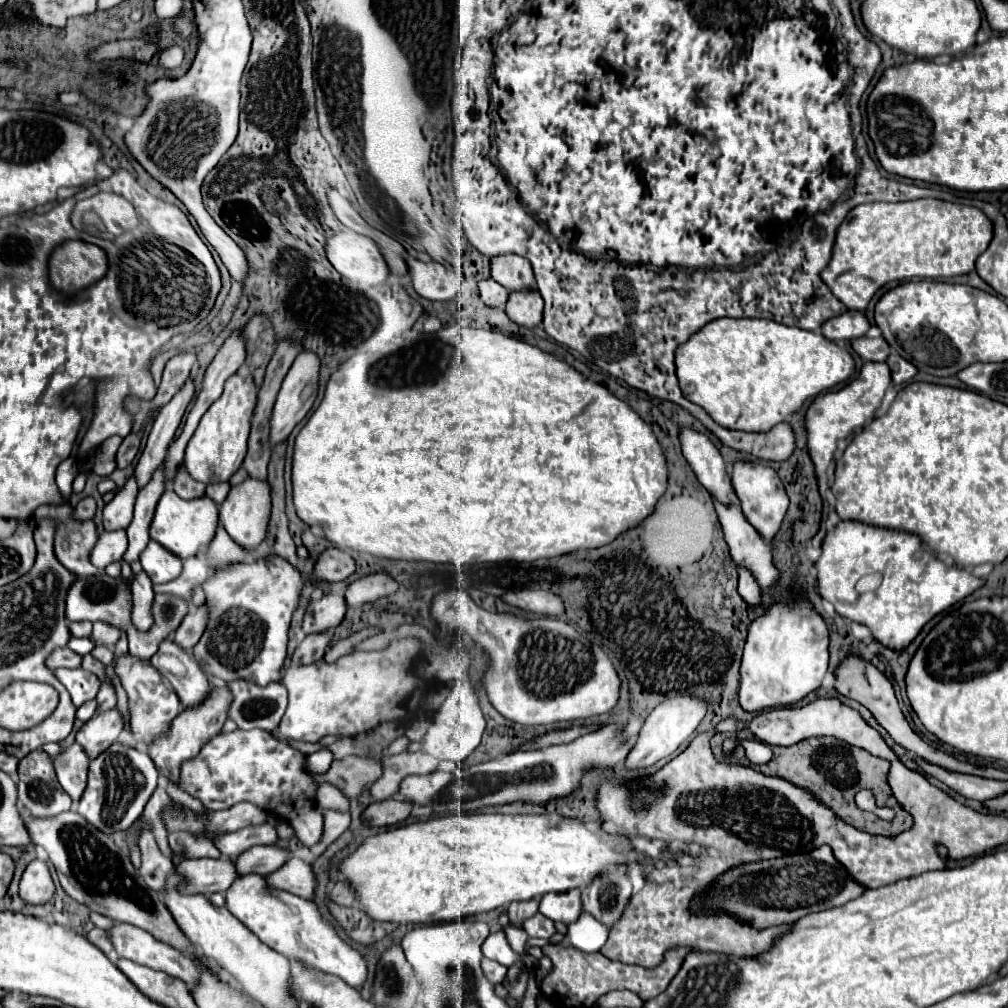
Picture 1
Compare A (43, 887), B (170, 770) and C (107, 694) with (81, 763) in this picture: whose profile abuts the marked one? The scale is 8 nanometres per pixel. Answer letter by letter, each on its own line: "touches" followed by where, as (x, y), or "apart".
A: apart
B: apart
C: apart

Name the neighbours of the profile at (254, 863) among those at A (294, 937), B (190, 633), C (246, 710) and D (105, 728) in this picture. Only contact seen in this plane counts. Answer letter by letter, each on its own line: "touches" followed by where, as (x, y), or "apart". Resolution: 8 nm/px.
A: touches (253, 872)
B: apart
C: apart
D: apart

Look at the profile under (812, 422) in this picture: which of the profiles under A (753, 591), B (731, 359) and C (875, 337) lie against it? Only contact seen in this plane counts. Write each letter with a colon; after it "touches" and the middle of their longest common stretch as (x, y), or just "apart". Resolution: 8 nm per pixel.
A: apart
B: touches (820, 393)
C: touches (874, 361)

